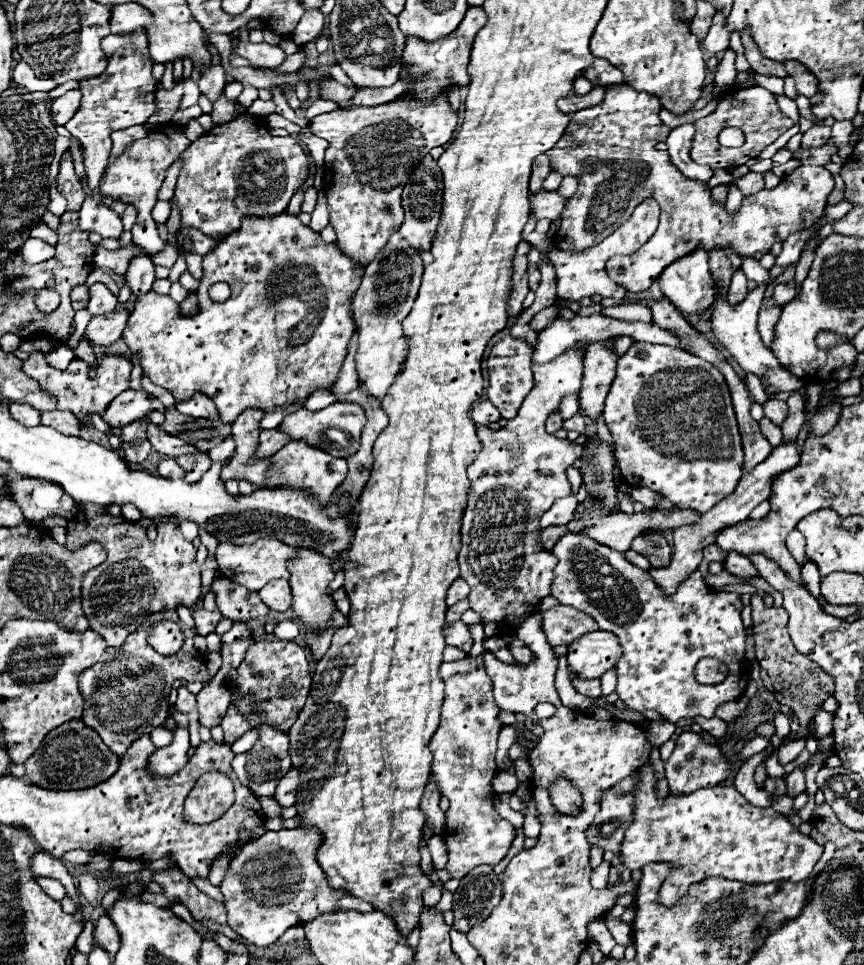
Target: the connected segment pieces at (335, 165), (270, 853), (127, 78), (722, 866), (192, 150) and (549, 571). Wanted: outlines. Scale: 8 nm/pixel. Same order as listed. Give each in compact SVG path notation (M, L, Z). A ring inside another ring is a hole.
M443 96L427 102L397 98L373 108L355 106L313 118L309 130L329 140L323 192L327 196L331 226L337 232L337 246L345 256L369 262L387 244L389 236L401 228L401 190L409 174L431 148L451 142L455 126L457 114Z
M301 828L265 832L261 838L251 840L241 848L241 852L235 854L219 888L223 892L227 924L241 938L245 938L245 942L255 946L269 946L279 936L283 936L289 926L313 920L323 912L373 910L371 904L357 900L343 890L329 888L325 874L315 860L315 852L321 844L319 838L321 834L317 830Z
M137 28L129 34L109 34L101 42L103 52L109 58L109 66L105 74L99 78L91 78L81 82L81 108L75 116L65 124L71 136L75 136L83 146L85 158L85 178L91 190L99 186L101 176L105 174L107 158L111 152L111 132L119 126L115 124L145 124L147 118L155 112L155 88L157 80L151 76L151 56L149 56L149 42L143 28ZM101 84L101 86L99 86Z
M651 764L641 768L641 784L637 786L637 812L635 822L627 828L625 840L621 846L621 862L627 868L643 868L649 862L667 862L673 866L673 872L667 876L665 886L661 888L659 900L663 904L677 902L687 890L689 884L709 876L721 876L739 882L777 882L777 880L791 880L801 882L807 880L813 866L821 858L823 848L815 844L809 836L803 836L789 820L775 812L773 808L757 808L749 804L733 786L713 786L703 788L701 792L693 792L693 796L667 796L659 800L655 794L655 774Z
M247 112L239 114L227 124L213 126L181 154L181 162L183 166L175 188L175 204L181 214L181 228L197 228L213 238L225 238L227 234L239 230L245 216L269 218L283 214L291 196L309 176L309 158L299 140L293 136L279 138L269 134L269 128L261 122L261 118Z
M569 350L553 362L535 364L533 390L523 400L517 416L497 432L493 432L491 428L477 430L483 450L479 452L477 460L467 468L467 476L471 480L471 492L469 492L469 504L463 514L463 526L461 526L459 566L461 566L461 578L471 586L469 592L471 608L479 612L483 620L497 620L503 632L513 632L523 620L527 620L535 612L537 604L551 592L551 584L555 578L553 568L557 566L557 558L541 546L539 520L553 506L557 498L565 498L571 494L571 484L567 482L565 472L581 456L583 446L547 434L545 420L551 412L557 410L563 396L579 390L581 376L583 376L581 350Z

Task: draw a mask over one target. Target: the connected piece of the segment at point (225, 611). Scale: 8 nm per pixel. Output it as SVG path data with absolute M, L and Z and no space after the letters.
M225 576L213 580L211 592L217 598L217 610L233 622L265 620L269 616L269 608L261 602L257 592L249 592L247 588L241 588L241 584L233 584Z

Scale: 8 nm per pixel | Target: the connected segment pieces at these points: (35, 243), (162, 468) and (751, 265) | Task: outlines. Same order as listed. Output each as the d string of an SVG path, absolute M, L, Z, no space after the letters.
M29 238L23 248L21 248L21 254L29 260L29 264L33 262L45 262L49 258L55 256L55 248L43 240L37 240L37 238Z
M163 458L157 468L157 474L163 478L183 478L185 476L185 472L181 472L181 466L175 462L175 458Z
M742 258L742 260L741 268L748 280L753 280L759 285L769 278L769 271L764 269L759 261L754 258Z

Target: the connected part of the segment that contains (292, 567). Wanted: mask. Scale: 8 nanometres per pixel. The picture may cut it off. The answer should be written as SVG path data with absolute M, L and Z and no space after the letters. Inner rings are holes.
M295 548L295 556L289 560L289 584L293 590L293 610L299 616L301 624L305 628L317 628L323 630L335 610L333 598L327 594L329 580L333 580L335 572L331 568L331 558L323 556L315 548Z

